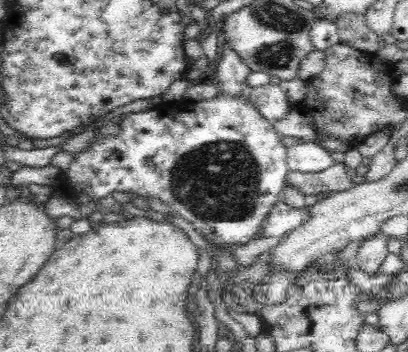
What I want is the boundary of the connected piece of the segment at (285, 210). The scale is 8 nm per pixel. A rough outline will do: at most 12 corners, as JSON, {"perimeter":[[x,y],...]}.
{"perimeter":[[278,201],[261,236],[283,237],[309,218],[310,206]]}

